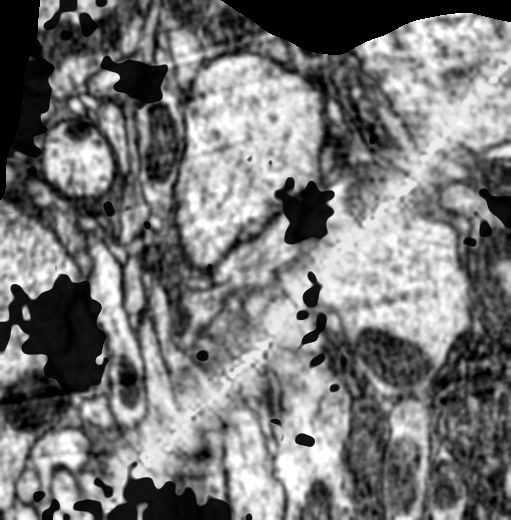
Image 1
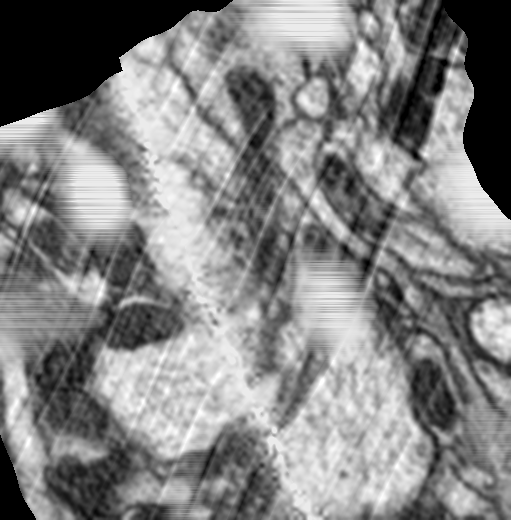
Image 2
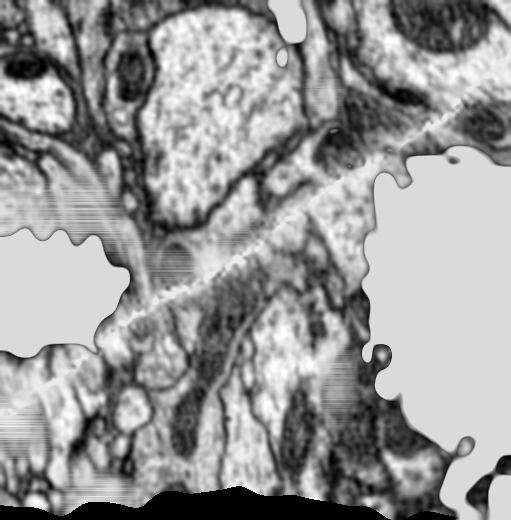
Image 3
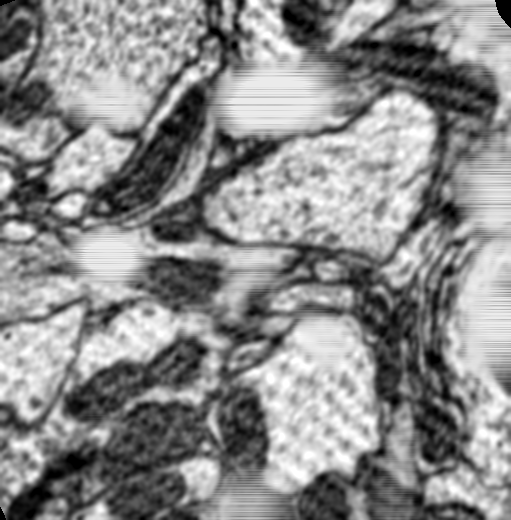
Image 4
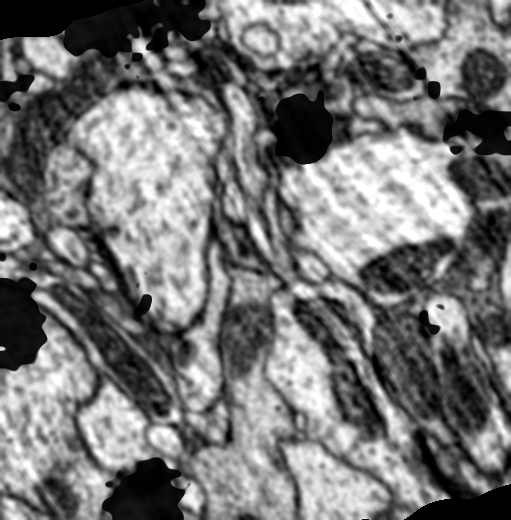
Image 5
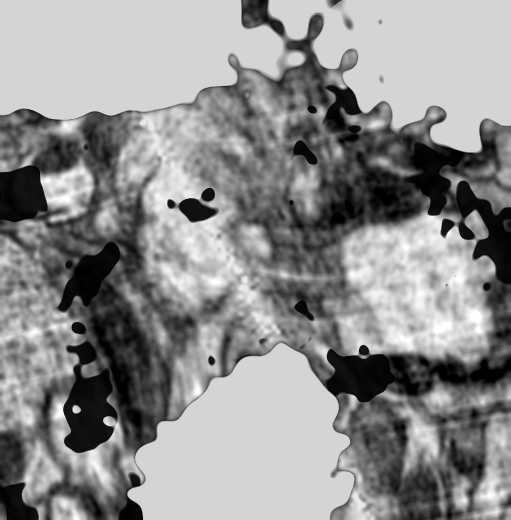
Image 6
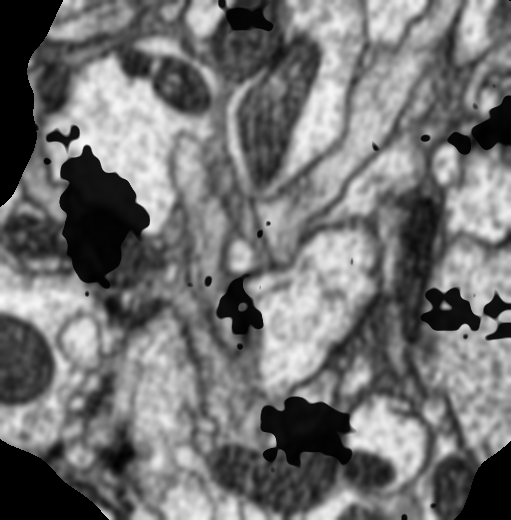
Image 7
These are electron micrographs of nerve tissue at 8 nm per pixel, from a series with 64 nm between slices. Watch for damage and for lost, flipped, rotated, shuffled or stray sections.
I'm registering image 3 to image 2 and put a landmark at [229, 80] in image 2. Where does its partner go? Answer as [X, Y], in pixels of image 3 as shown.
[193, 457]

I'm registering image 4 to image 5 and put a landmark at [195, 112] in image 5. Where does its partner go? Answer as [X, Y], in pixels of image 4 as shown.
[388, 217]

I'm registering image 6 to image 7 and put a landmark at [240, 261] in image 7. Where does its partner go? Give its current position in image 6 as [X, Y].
[250, 236]

